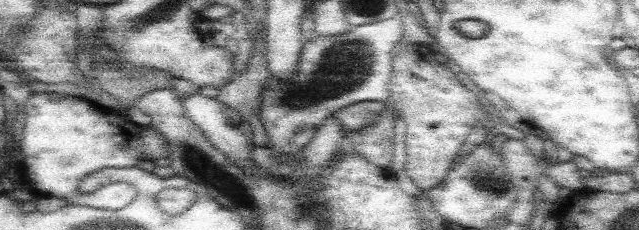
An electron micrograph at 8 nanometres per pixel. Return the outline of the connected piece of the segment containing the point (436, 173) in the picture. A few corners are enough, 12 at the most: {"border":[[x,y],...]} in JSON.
{"border":[[416,44],[392,56],[378,124],[346,146],[382,170],[394,120],[404,172],[436,188],[472,126],[490,126],[456,70]]}

